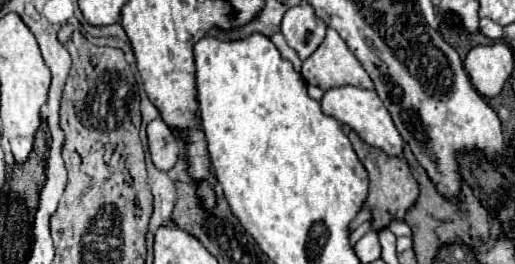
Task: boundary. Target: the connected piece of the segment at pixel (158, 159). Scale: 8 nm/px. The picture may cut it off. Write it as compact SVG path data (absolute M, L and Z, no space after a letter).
M161 118L149 122L147 140L149 140L149 152L155 168L163 172L171 170L179 158L183 142L171 132L171 128Z

